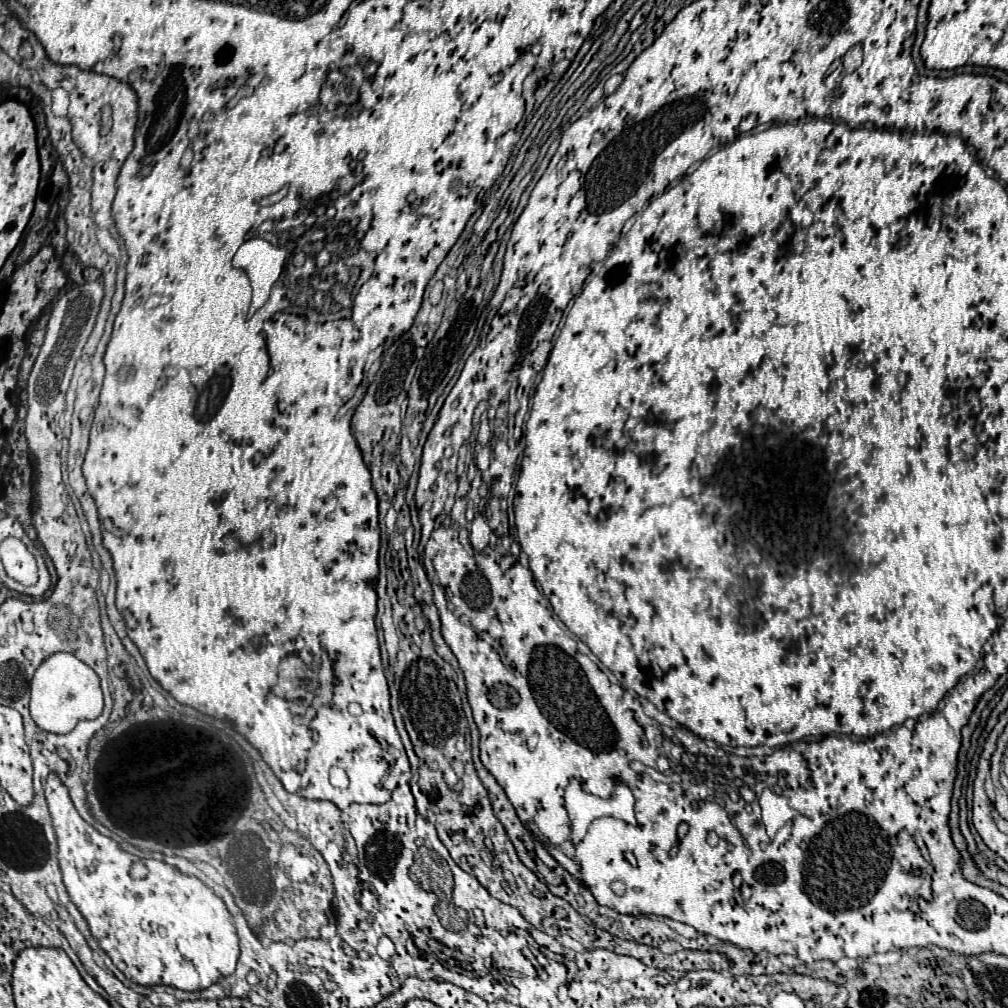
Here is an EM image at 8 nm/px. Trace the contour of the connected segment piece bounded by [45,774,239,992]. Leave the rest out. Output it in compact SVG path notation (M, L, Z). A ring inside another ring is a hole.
M51 774L45 782L45 798L57 836L57 852L63 852L63 844L71 844L73 836L73 854L57 856L69 898L85 916L93 938L107 952L113 964L125 974L127 980L139 986L165 984L193 992L209 988L221 976L235 972L235 964L239 958L239 938L231 922L231 914L227 912L223 900L219 900L219 896L215 896L211 888L207 888L201 880L193 876L181 874L165 862L141 860L137 856L131 856L123 852L117 842L99 834L97 830L93 830L93 826L87 826L87 822L71 804L67 788L55 774Z

